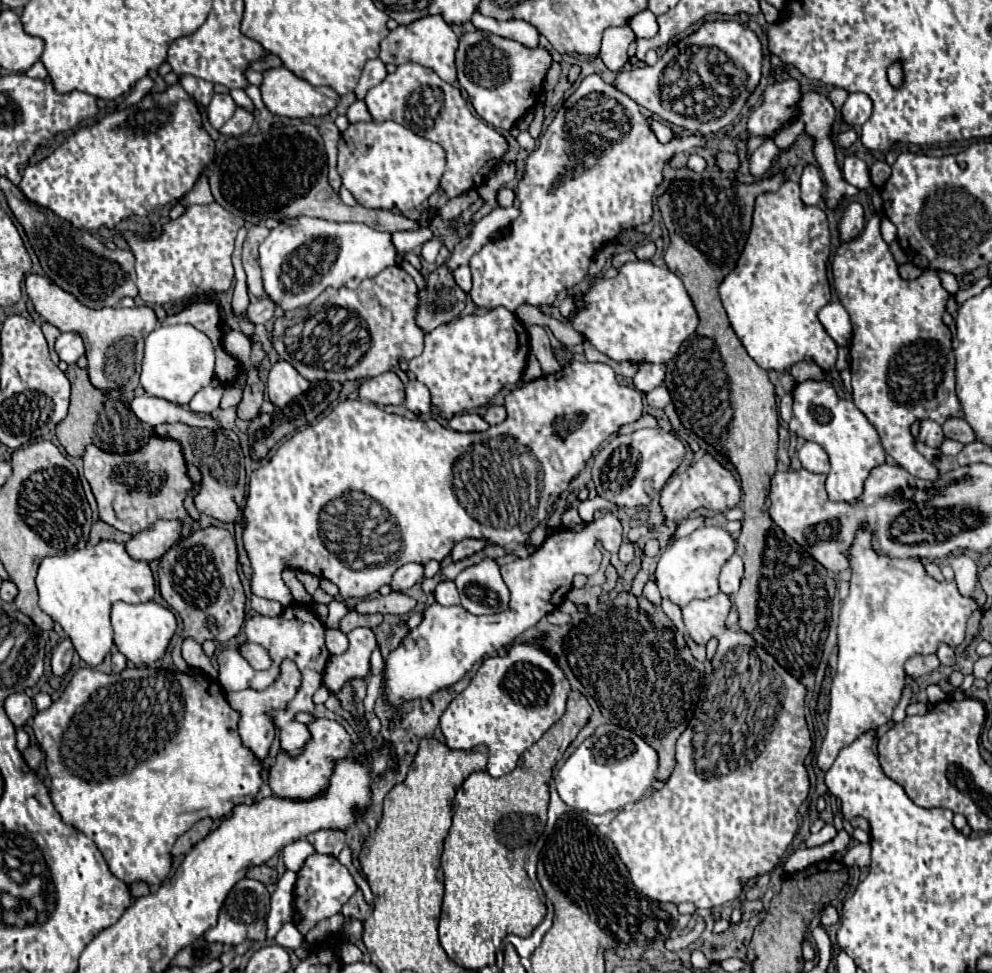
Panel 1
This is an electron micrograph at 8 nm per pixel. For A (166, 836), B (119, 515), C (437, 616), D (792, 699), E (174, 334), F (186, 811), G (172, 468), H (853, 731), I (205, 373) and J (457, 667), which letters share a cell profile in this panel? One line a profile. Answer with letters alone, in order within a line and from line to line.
A F
B G
C J
D
E I
H

